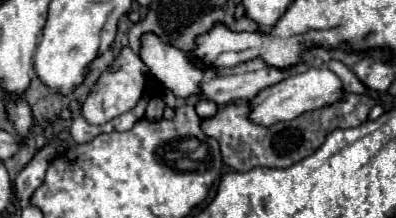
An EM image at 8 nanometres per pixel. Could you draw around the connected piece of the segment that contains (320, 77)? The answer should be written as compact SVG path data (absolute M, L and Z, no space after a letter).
M309 68L307 72L293 72L281 82L263 88L255 98L249 100L249 120L261 126L273 126L281 120L293 120L303 112L333 104L335 100L339 100L341 90L343 90L341 80L331 70Z

